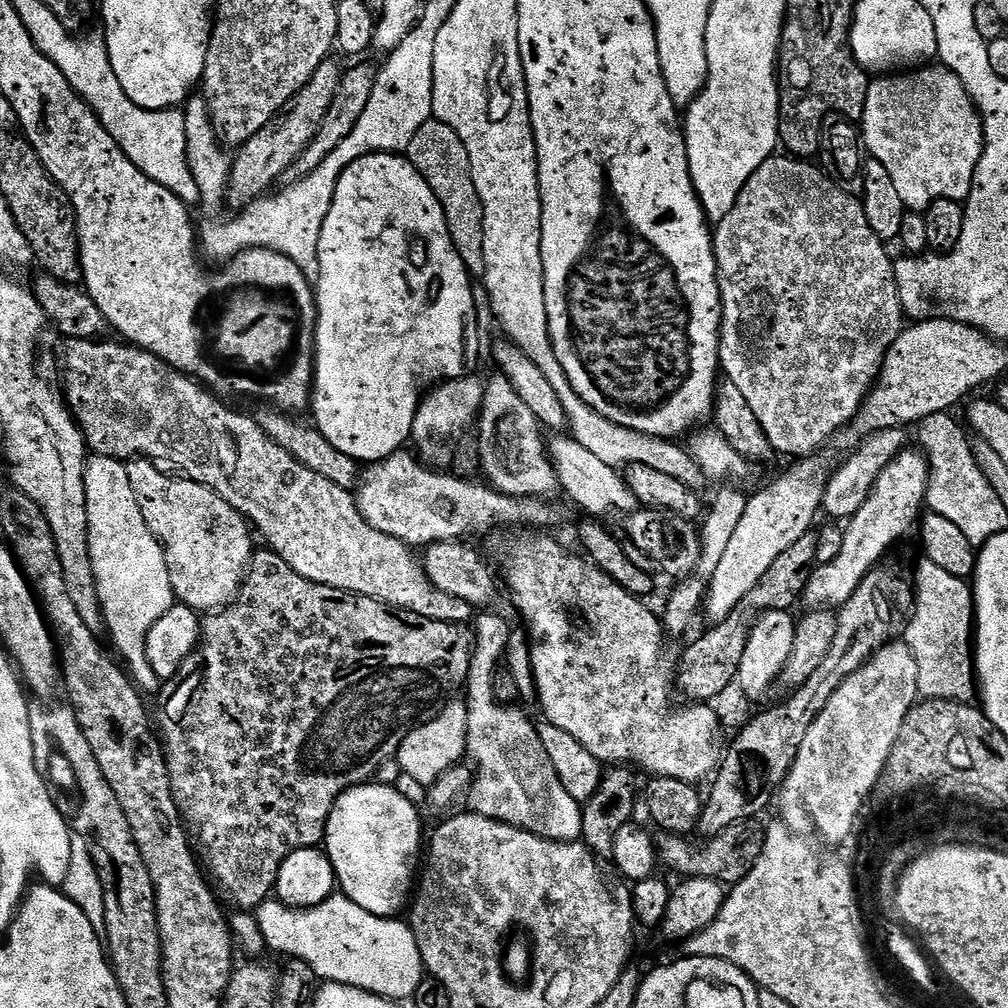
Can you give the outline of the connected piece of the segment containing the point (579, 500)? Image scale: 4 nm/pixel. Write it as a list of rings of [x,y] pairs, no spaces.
[[[560,434],[555,437],[550,444],[550,455],[555,461],[556,471],[562,481],[562,490],[568,494],[567,499],[571,501],[577,509],[581,508],[592,518],[604,518],[611,512],[624,512],[632,514],[637,511],[638,503],[625,477],[617,469],[606,466],[602,458],[590,454],[586,446],[582,446],[573,438]]]

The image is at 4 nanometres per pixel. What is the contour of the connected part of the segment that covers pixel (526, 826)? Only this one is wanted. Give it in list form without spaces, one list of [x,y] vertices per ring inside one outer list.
[[[488,612],[474,624],[474,651],[472,665],[468,671],[466,703],[468,706],[468,752],[476,759],[472,786],[466,793],[467,806],[473,813],[496,819],[498,822],[513,824],[524,831],[533,832],[544,839],[579,841],[584,835],[584,809],[581,801],[572,797],[572,788],[564,785],[561,769],[552,761],[548,747],[544,745],[541,729],[519,706],[501,703],[497,699],[495,684],[498,677],[496,667],[508,648],[512,626],[502,614]]]

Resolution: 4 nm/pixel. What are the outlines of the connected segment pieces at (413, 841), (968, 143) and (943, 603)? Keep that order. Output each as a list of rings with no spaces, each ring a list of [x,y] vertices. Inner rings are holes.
[[[376,783],[360,784],[341,794],[328,819],[328,831],[322,844],[336,870],[339,891],[362,906],[362,910],[370,910],[370,914],[375,916],[392,918],[400,914],[400,911],[405,911],[413,895],[418,869],[422,864],[421,852],[426,844],[426,832],[424,836],[424,824],[420,821],[419,810],[398,789]]]
[[[926,66],[907,74],[884,74],[869,83],[862,117],[862,143],[871,159],[886,166],[905,209],[920,214],[939,200],[967,200],[974,170],[982,158],[984,124],[976,103],[955,72],[943,66]]]
[[[921,559],[914,579],[914,607],[908,622],[906,646],[918,662],[919,695],[924,700],[971,701],[978,692],[974,663],[974,592],[963,576],[949,574],[942,566]]]

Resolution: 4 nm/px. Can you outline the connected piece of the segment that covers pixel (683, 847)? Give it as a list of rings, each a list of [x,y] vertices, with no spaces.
[[[759,819],[755,820],[743,820],[742,822],[738,822],[734,826],[726,826],[726,830],[722,830],[721,832],[709,835],[707,838],[704,838],[704,841],[700,840],[692,840],[696,838],[689,838],[688,836],[674,836],[671,834],[660,834],[655,837],[656,841],[656,850],[659,856],[659,859],[668,866],[669,870],[672,872],[677,872],[678,875],[680,875],[680,878],[699,878],[702,880],[718,880],[721,884],[725,886],[733,886],[735,884],[738,884],[742,882],[744,878],[748,874],[751,873],[751,870],[756,862],[758,862],[759,855],[763,852],[763,844],[765,840],[765,825],[760,825],[761,821]]]

